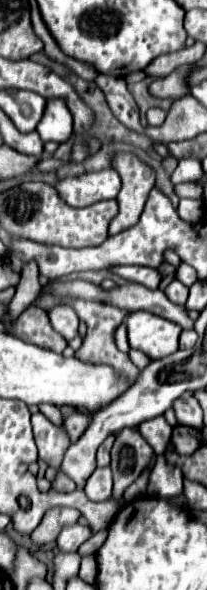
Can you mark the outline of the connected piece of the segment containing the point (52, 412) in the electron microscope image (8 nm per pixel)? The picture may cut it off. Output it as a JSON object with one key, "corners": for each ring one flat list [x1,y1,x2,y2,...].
{"corners":[[43,404,39,405,38,408,53,424,57,426,63,425,62,415,58,407,51,404]]}

